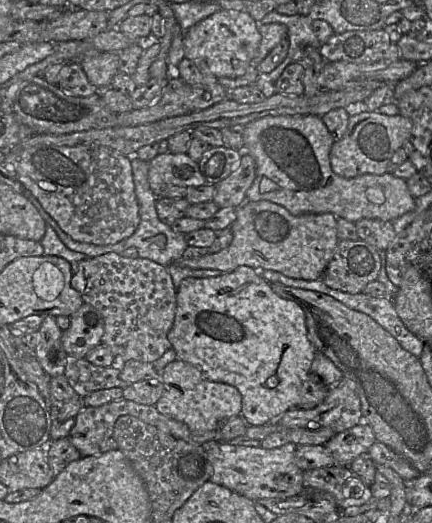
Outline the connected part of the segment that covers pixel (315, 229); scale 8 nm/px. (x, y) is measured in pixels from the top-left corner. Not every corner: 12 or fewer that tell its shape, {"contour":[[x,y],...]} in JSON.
{"contour":[[270,201],[236,207],[233,239],[182,258],[321,279],[338,242],[332,213],[292,215]]}

